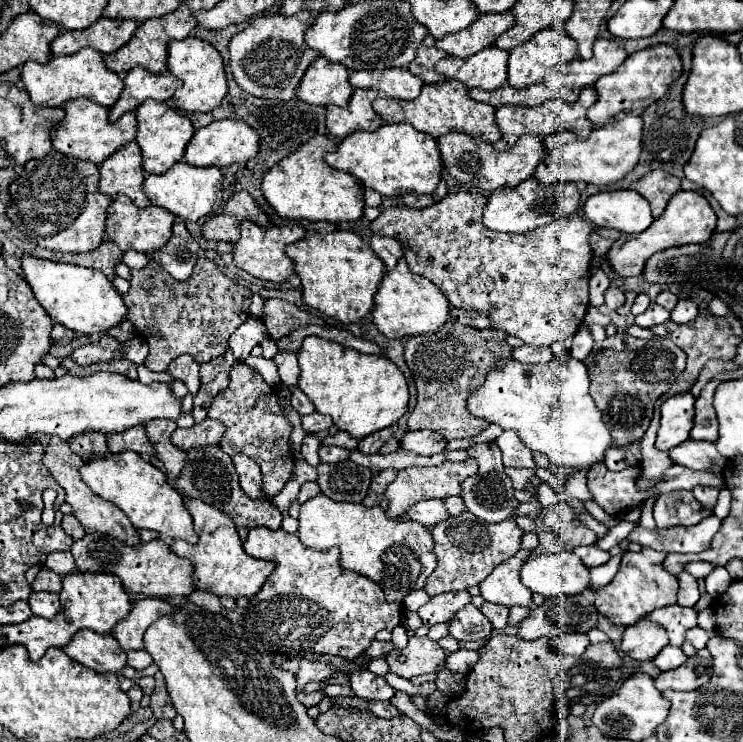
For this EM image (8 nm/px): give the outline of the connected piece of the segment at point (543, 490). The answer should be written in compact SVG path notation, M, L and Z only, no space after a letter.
M542 481L538 487L540 487L538 501L544 509L549 506L554 506L559 502L556 493L545 482Z

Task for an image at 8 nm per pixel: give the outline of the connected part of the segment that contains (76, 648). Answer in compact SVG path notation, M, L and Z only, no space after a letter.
M79 630L63 652L85 668L97 672L119 674L127 666L127 654L111 634L97 634L93 630Z

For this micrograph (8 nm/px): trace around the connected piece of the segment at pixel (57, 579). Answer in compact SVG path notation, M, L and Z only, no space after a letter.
M41 568L39 574L37 574L37 578L35 578L35 582L31 584L31 588L33 588L35 592L45 590L45 592L55 592L55 594L59 594L59 592L61 592L61 576L55 574L55 572L49 570L49 568Z

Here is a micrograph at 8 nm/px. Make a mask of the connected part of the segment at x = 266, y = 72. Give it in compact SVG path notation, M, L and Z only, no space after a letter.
M301 10L295 16L257 16L245 30L233 36L229 44L229 64L237 86L257 98L293 100L305 70L319 56L319 52L313 52L313 48L309 48L303 40L305 30L313 22L315 16L311 10Z

